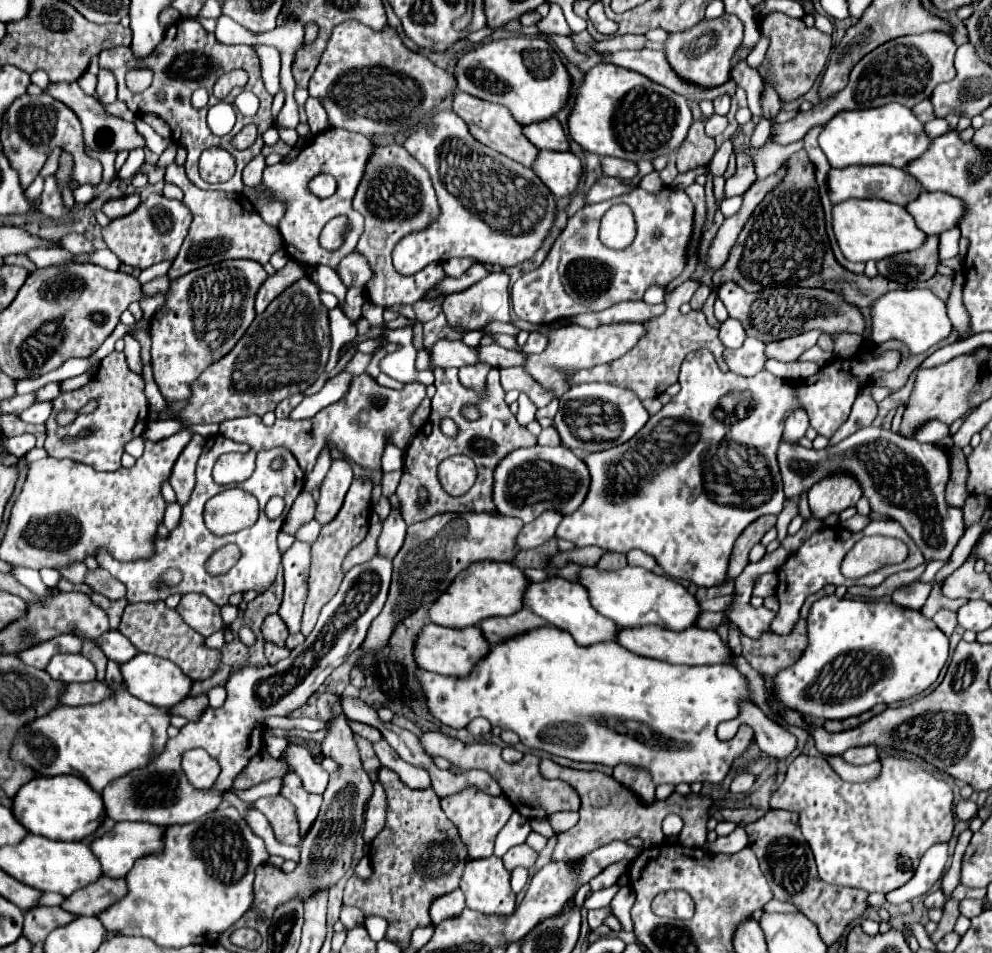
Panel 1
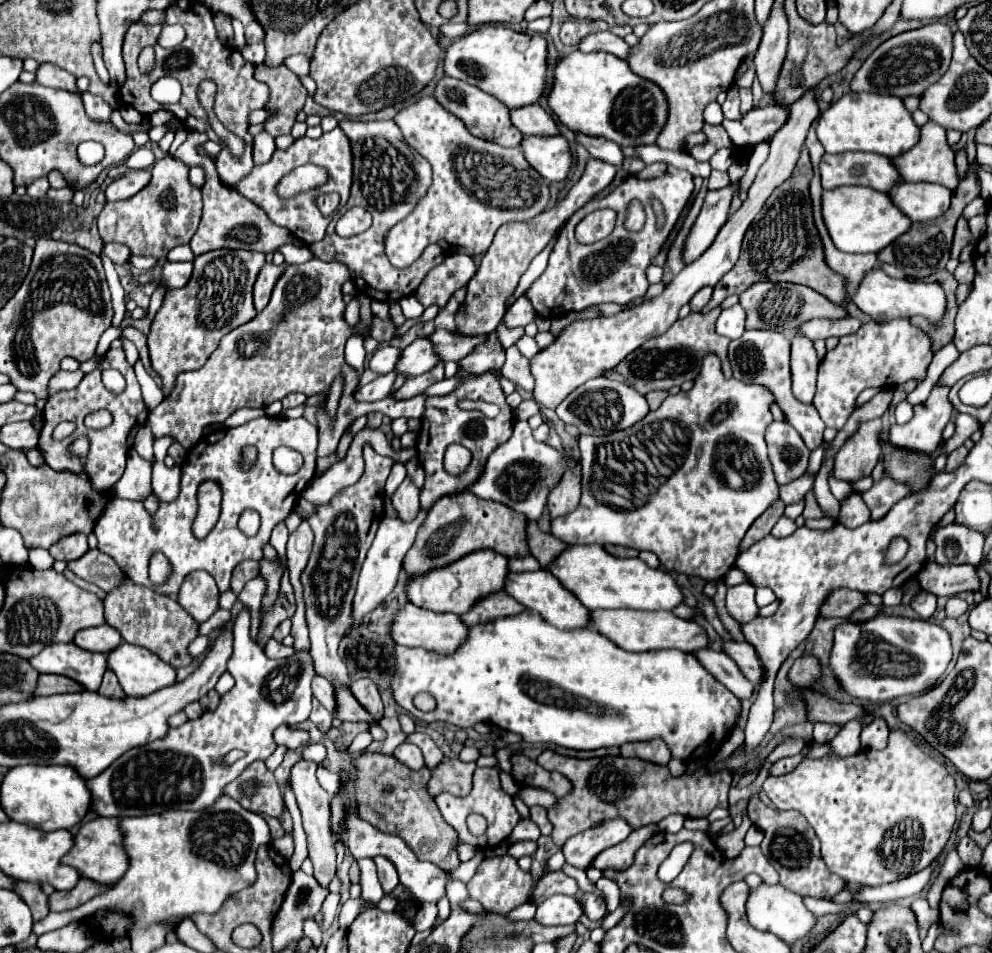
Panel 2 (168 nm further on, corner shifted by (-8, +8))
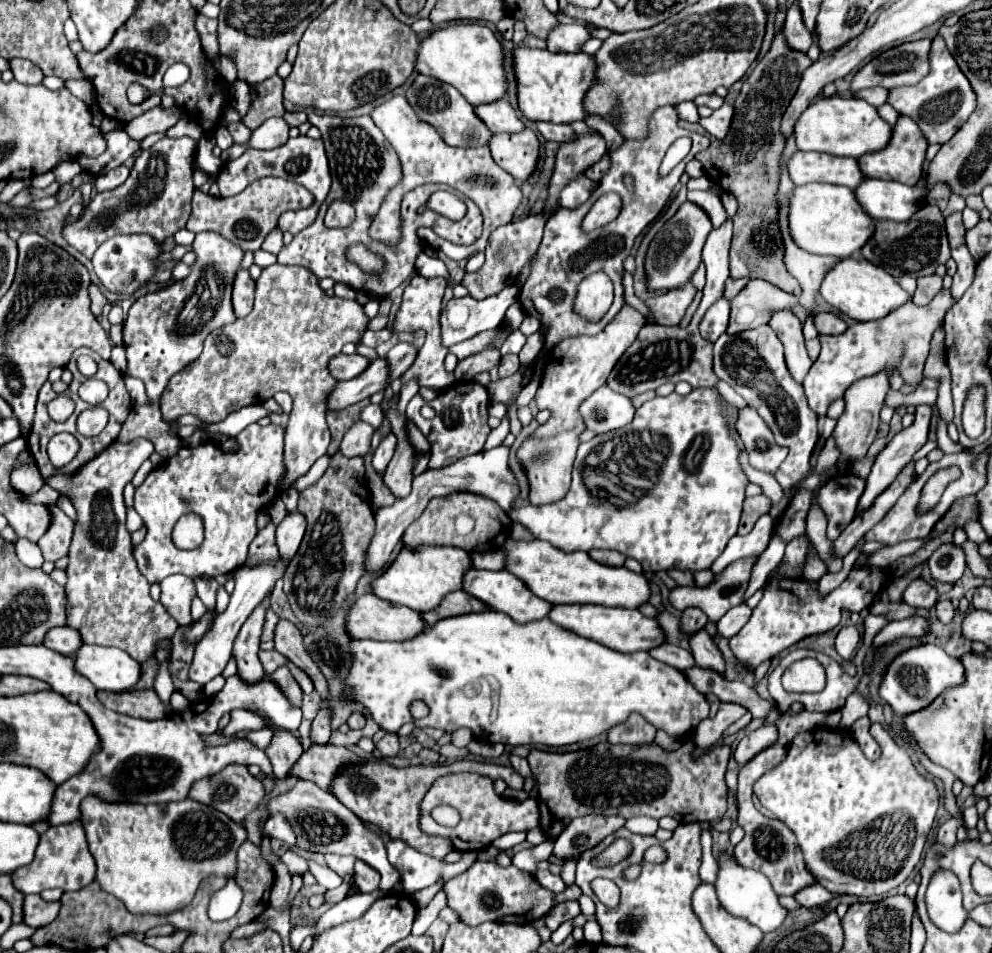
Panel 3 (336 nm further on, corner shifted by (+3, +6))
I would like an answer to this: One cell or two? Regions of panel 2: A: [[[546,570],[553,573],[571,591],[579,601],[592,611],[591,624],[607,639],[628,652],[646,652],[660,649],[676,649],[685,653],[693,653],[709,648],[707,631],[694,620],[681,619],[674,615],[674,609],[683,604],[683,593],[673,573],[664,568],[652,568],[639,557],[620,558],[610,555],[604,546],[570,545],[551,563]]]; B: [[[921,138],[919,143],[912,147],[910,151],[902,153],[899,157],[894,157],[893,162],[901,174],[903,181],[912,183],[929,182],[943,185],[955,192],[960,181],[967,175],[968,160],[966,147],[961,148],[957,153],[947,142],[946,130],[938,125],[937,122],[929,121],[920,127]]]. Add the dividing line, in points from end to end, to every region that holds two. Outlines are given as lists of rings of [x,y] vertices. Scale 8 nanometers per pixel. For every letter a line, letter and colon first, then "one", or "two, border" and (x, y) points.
A: two, border (592, 611), (596, 609), (635, 609), (671, 610), (673, 612)
B: two, border (955, 153), (954, 163), (958, 177), (961, 180)

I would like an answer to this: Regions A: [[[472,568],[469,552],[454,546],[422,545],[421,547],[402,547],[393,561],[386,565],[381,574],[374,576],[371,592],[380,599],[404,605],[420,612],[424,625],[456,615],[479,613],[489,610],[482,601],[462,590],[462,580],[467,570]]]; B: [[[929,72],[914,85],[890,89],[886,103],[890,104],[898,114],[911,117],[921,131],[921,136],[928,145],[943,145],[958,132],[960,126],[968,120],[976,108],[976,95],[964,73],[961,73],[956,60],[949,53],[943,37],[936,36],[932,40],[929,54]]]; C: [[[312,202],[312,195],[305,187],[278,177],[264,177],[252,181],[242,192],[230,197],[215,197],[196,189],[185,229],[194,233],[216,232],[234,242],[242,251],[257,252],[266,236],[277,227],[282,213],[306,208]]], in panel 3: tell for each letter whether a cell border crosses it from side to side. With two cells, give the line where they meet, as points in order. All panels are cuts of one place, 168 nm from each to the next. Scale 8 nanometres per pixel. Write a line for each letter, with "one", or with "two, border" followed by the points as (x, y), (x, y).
A: two, border (461, 590), (452, 590), (433, 608), (420, 612)
B: one
C: one

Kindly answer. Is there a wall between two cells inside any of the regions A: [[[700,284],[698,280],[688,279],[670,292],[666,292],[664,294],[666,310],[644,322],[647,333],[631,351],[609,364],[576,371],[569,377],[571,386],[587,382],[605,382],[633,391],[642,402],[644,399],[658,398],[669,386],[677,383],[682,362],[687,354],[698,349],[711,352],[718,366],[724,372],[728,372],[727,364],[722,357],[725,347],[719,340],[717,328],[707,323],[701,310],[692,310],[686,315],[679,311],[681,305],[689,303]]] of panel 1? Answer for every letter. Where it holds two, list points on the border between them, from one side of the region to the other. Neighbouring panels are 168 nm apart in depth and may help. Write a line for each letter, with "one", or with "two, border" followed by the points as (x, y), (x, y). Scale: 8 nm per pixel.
A: one

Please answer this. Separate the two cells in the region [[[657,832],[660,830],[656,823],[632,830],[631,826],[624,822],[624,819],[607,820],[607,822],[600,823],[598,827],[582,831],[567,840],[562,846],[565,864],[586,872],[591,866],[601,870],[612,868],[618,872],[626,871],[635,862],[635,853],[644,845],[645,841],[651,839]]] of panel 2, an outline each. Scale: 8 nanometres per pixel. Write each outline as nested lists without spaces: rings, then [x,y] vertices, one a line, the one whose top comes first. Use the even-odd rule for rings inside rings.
[[[624,819],[607,820],[598,827],[582,831],[562,846],[565,864],[587,872],[601,851],[625,841],[631,831],[631,826]]]
[[[656,823],[632,830],[625,841],[601,851],[593,860],[592,866],[601,870],[612,868],[618,872],[626,871],[635,862],[635,853],[657,832],[660,830]]]

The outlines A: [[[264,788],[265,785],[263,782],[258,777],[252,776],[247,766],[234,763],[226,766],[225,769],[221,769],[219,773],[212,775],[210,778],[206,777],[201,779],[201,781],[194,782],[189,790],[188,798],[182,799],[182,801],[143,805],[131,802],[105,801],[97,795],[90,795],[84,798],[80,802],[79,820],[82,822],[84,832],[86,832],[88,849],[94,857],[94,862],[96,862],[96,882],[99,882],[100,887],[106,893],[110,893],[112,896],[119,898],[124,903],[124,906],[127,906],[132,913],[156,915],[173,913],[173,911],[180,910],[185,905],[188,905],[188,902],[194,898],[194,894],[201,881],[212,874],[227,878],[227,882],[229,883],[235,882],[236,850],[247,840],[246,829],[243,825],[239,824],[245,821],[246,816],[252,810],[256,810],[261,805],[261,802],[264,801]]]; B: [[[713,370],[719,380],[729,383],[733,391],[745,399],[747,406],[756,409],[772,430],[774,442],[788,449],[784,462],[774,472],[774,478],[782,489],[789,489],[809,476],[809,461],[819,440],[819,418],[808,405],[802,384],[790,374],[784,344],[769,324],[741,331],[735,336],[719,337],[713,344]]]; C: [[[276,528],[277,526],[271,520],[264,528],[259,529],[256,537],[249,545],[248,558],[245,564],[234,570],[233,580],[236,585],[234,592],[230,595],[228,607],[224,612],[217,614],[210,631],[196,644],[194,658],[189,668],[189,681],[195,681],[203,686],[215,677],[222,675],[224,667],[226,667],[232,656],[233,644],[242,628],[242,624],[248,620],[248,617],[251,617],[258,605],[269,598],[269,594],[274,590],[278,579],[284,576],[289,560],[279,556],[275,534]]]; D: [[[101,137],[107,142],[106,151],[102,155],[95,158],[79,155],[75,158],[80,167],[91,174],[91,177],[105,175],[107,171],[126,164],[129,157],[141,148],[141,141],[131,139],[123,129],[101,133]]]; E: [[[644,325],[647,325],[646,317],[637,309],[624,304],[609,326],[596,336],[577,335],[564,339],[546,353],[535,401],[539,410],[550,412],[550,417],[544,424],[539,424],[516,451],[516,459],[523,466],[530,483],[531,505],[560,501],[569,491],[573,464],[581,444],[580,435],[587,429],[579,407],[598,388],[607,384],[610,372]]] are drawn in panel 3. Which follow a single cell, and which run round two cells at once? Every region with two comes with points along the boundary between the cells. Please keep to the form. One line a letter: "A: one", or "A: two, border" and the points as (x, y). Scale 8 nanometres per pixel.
A: two, border (188, 798), (208, 804), (239, 823)
B: one
C: two, border (279, 556), (259, 561), (254, 565), (245, 565)
D: one
E: one

